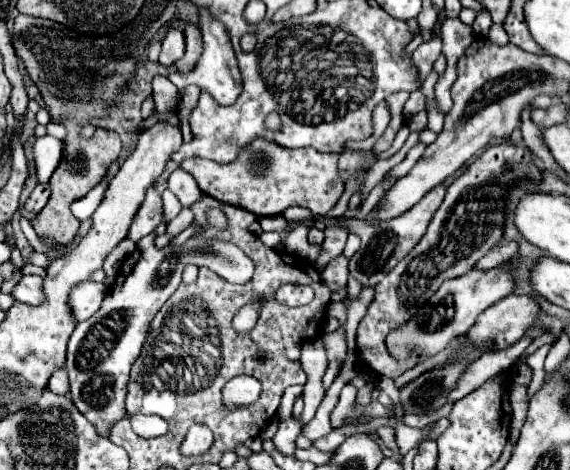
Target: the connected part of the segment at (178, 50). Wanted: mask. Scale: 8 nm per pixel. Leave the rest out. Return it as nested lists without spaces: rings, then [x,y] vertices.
[[[172,29],[166,39],[162,41],[162,53],[160,53],[160,63],[164,65],[174,65],[182,55],[184,55],[184,33],[178,29]]]

